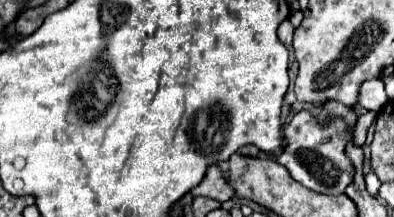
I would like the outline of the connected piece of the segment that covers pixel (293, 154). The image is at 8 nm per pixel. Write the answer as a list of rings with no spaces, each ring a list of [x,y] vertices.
[[[298,111],[284,131],[288,139],[288,147],[284,149],[284,155],[276,159],[290,171],[292,179],[302,183],[310,191],[316,191],[322,195],[342,195],[346,187],[352,183],[354,171],[356,171],[352,161],[344,153],[346,145],[354,139],[354,143],[362,147],[366,141],[366,131],[372,125],[374,117],[376,113],[368,111],[366,115],[360,115],[354,129],[350,129],[348,123],[344,123],[344,119],[340,117],[328,117],[326,123],[320,123],[310,111]]]

